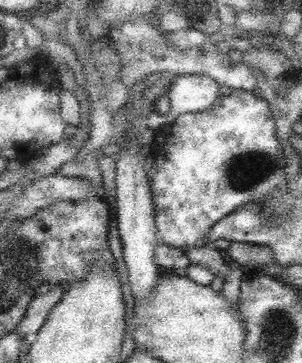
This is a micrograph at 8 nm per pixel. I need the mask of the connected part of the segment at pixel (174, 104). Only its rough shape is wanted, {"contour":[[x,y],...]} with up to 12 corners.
{"contour":[[207,75],[174,76],[165,116],[152,113],[152,130],[185,113],[205,111],[220,96]]}

